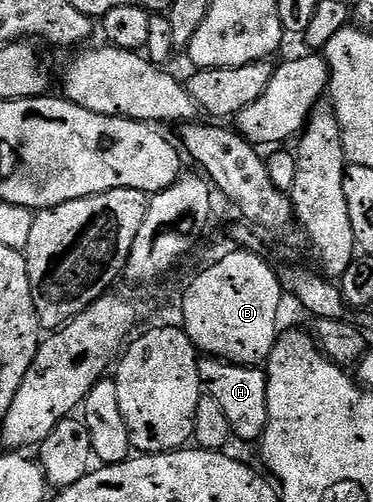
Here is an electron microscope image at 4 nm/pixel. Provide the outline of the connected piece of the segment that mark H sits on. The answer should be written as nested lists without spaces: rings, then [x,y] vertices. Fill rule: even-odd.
[[[203,355],[198,362],[198,373],[205,395],[216,398],[228,417],[233,439],[261,441],[266,433],[268,418],[268,382],[261,367],[248,364],[232,364],[216,356]]]

